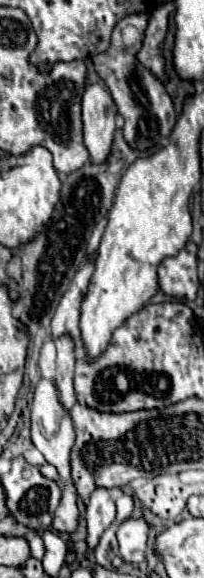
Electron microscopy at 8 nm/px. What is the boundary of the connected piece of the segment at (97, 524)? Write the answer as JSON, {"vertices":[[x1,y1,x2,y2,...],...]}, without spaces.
{"vertices":[[97,488,89,496,89,504,85,508,87,518,87,544,93,550,99,542,99,536,113,524,115,520,115,500,107,488]]}

